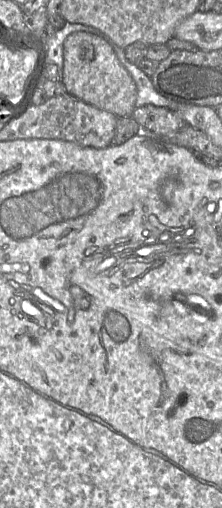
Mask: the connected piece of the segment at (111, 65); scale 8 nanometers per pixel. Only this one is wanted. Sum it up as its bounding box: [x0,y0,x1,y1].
[60,31,137,117]

